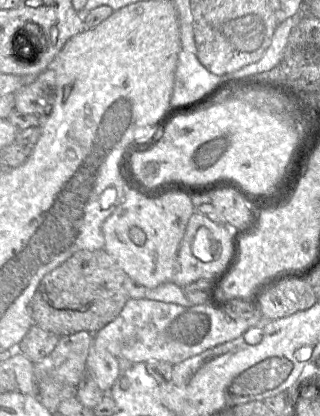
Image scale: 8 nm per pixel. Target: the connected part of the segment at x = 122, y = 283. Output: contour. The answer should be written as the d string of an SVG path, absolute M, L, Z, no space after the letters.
M105 249L75 252L40 281L30 303L33 324L59 337L80 331L96 333L113 321L130 299L126 277Z

